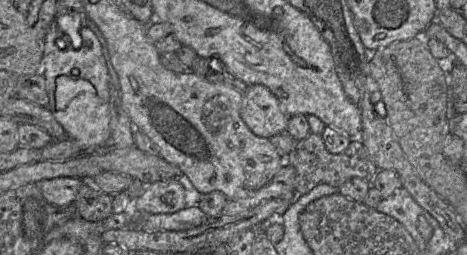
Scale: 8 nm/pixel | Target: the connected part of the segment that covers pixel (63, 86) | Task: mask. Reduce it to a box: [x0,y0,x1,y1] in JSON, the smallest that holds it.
[41,23,111,149]

